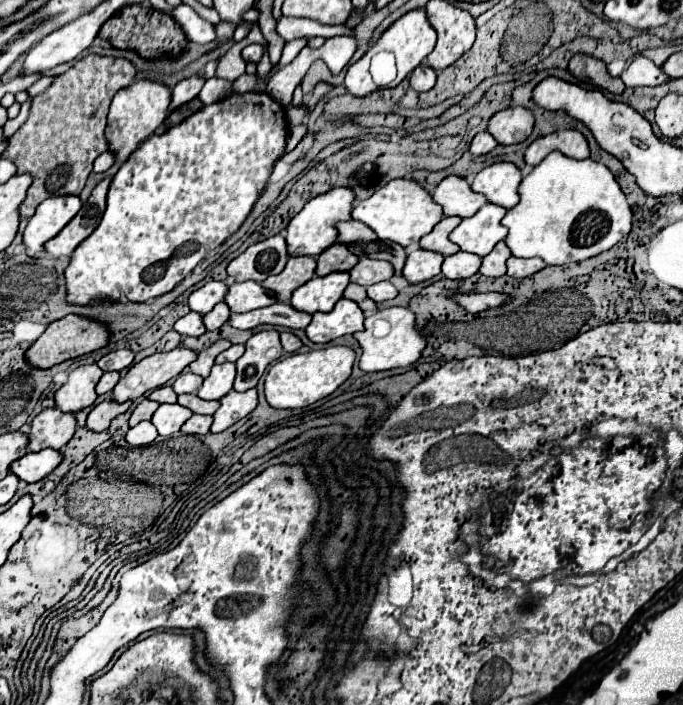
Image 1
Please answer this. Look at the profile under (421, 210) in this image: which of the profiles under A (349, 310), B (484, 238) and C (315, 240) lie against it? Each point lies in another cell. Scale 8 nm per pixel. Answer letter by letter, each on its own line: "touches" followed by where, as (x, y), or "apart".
A: apart
B: apart
C: touches (351, 211)

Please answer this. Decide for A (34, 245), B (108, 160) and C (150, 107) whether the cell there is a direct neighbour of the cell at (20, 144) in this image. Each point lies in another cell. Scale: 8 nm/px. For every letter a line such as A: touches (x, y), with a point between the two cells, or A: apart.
A: touches (49, 197)
B: touches (96, 158)
C: touches (109, 109)

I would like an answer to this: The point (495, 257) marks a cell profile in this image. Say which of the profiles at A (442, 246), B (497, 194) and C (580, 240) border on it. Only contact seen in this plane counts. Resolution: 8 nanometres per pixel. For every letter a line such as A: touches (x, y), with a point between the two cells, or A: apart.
A: apart
B: apart
C: touches (508, 247)

